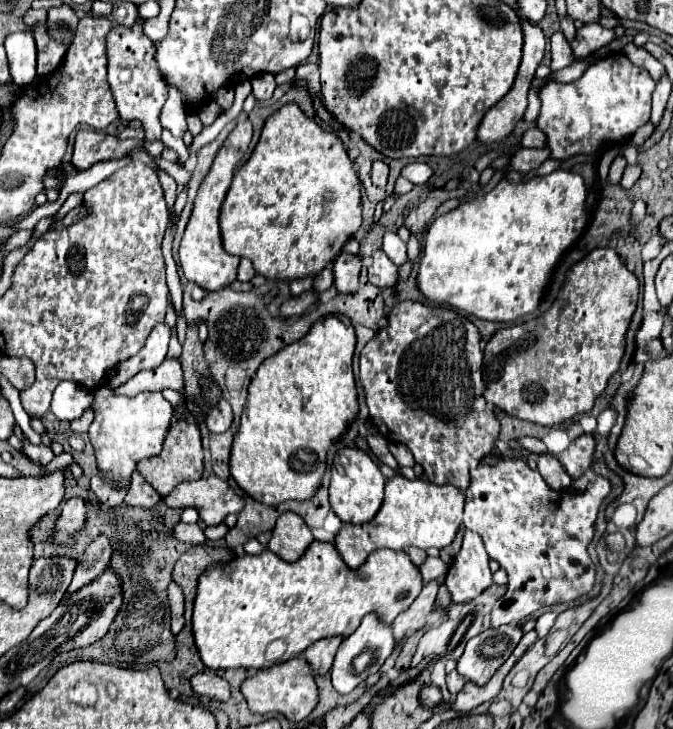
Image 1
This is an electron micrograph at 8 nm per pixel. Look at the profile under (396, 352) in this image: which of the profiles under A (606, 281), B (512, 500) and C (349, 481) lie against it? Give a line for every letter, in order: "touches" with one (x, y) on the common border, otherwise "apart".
A: touches (484, 382)
B: touches (470, 478)
C: apart

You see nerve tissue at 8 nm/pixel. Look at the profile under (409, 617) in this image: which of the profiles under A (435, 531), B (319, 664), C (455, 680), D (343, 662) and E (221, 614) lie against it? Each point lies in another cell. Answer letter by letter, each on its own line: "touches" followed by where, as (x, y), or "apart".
A: apart
B: apart
C: apart
D: touches (393, 649)
E: touches (410, 604)

